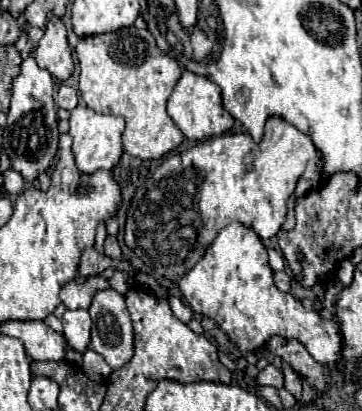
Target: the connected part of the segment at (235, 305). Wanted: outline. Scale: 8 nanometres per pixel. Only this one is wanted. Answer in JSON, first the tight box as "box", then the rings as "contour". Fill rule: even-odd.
{"box":[179,223,341,365],"contour":[[[229,223],[223,227],[203,259],[179,281],[179,289],[191,309],[211,317],[243,355],[253,353],[273,335],[285,335],[301,341],[321,365],[337,365],[341,361],[337,321],[307,311],[291,293],[275,287],[267,249],[249,225]]]}

